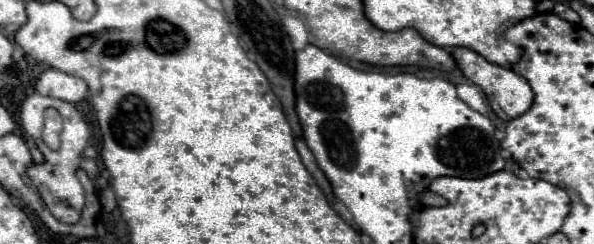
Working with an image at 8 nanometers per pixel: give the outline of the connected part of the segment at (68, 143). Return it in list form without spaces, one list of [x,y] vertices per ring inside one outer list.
[[[69,115],[69,127],[63,127],[61,133],[61,147],[59,151],[51,151],[45,145],[41,147],[41,153],[45,157],[43,163],[31,163],[27,167],[27,175],[31,179],[31,183],[39,189],[47,209],[51,211],[53,217],[57,217],[63,223],[77,223],[81,217],[81,209],[85,205],[85,191],[77,179],[77,169],[85,169],[85,167],[97,167],[95,159],[89,159],[83,155],[83,149],[89,143],[89,127],[83,119],[83,115]]]

